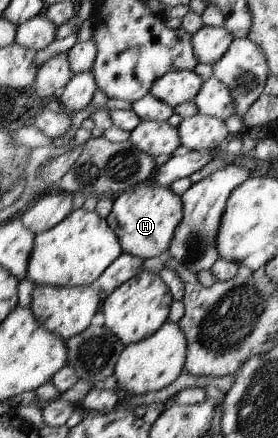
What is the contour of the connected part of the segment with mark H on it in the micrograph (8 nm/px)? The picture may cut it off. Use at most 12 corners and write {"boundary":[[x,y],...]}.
{"boundary":[[169,187],[114,197],[107,223],[123,252],[164,257],[183,217]]}

